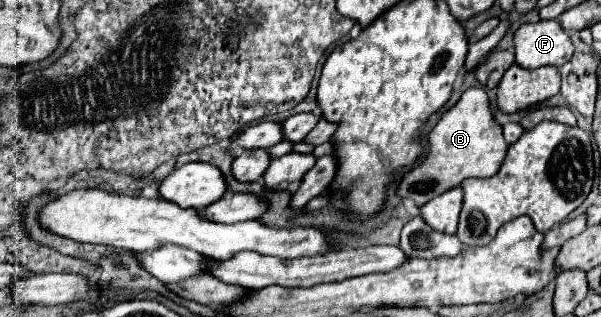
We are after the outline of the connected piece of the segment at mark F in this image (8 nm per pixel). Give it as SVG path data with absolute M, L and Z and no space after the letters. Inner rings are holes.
M552 21L524 23L514 33L516 63L524 69L542 65L562 67L574 53L574 45L562 25Z

